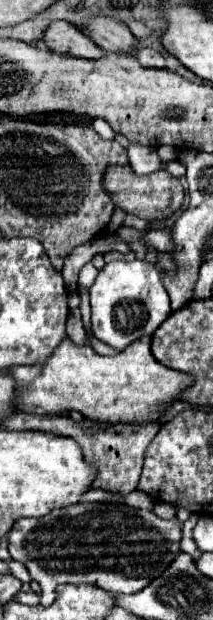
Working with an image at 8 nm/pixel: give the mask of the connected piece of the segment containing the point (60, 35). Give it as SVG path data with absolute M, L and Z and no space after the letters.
M54 20L42 32L42 44L52 52L72 54L80 58L98 58L100 54L104 54L104 50L100 50L80 28L62 20Z

